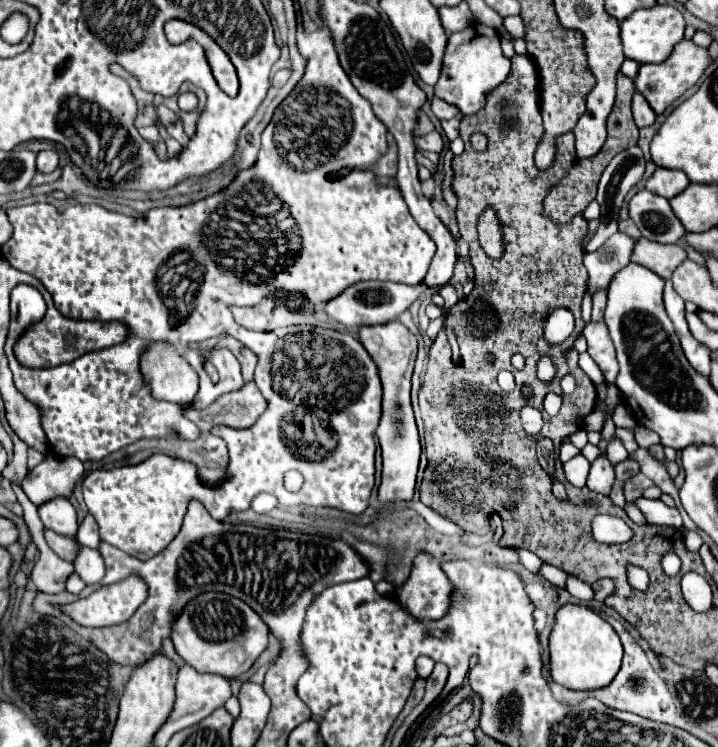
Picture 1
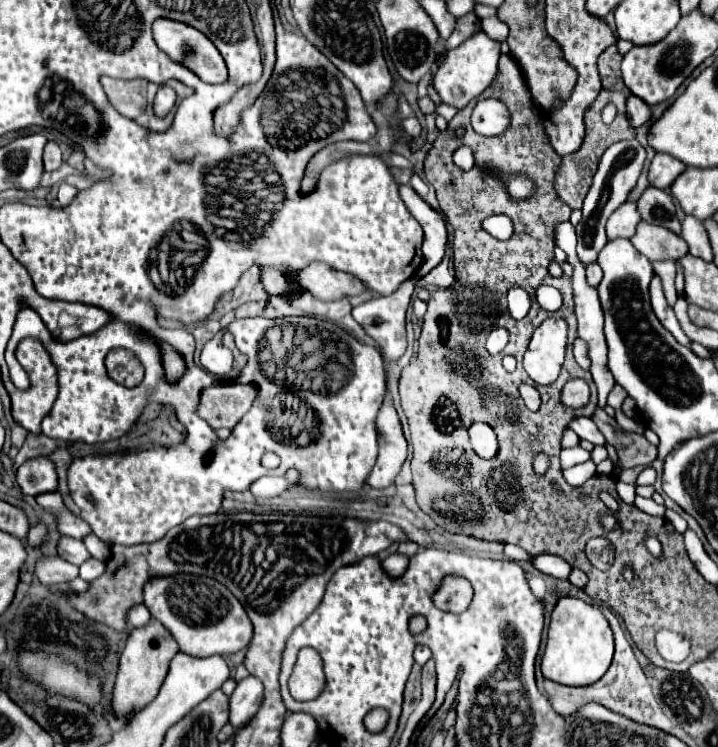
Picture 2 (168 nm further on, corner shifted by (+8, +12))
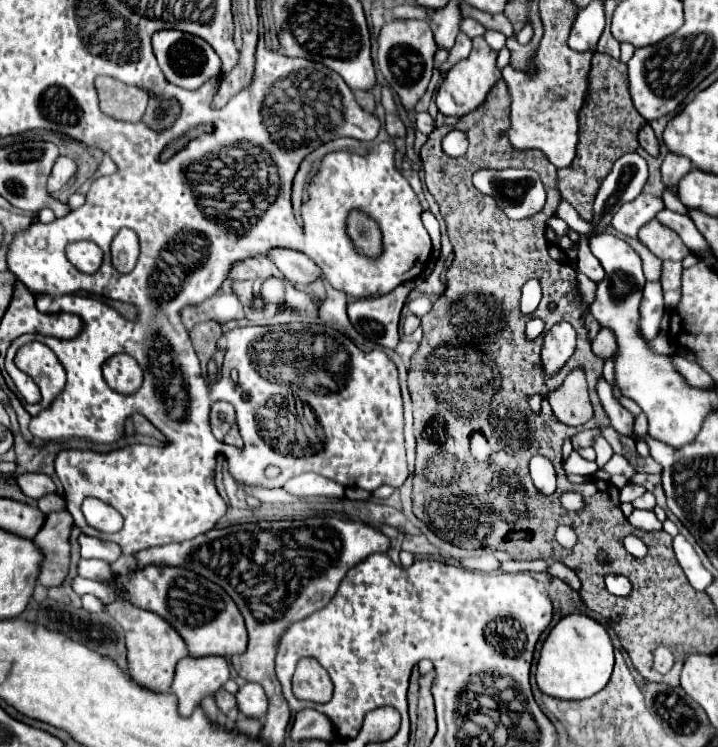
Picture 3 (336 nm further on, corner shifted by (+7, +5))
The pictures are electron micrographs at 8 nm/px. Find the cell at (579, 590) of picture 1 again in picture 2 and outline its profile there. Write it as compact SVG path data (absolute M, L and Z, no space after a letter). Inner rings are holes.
M540 554L540 556L536 556L534 562L532 562L532 566L538 568L542 574L564 578L564 580L572 572L572 566L566 560L562 560L560 556L554 556L554 554Z

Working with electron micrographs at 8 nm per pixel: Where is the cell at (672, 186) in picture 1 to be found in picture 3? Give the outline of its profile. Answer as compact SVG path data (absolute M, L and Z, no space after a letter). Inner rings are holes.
M667 153L661 165L661 175L663 175L663 183L667 187L677 185L681 181L683 175L687 175L691 171L691 161L687 157L675 155L675 153Z

